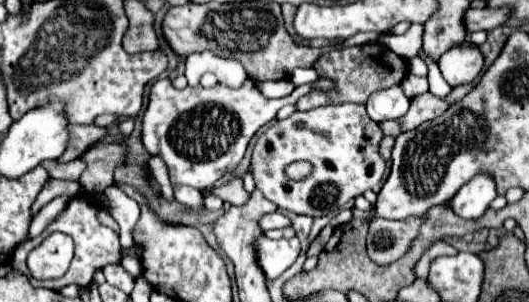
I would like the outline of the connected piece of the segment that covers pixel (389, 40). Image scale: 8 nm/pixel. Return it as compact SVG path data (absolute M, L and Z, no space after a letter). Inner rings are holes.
M414 23L402 35L380 34L378 42L394 53L406 59L411 59L417 55L422 47L423 29L423 24Z

